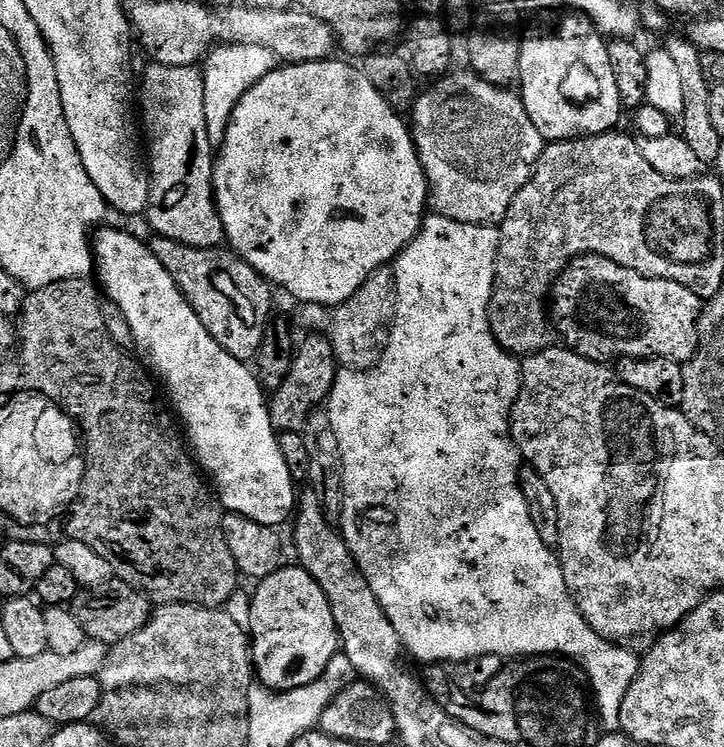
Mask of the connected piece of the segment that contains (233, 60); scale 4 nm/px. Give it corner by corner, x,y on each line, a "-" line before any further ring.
221,44
213,47
202,64
204,73
204,89
206,90
206,118
213,145
224,143
224,135
228,129
230,118
242,102
244,95
252,89
266,74
278,67
276,55
262,46
249,44

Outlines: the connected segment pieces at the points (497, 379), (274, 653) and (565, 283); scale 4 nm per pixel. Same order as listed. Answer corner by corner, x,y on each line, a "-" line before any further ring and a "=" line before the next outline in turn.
428,214
420,232
406,245
394,261
396,274
396,317
392,323
390,342
379,362
367,372
355,372
341,367
336,374
332,392
326,401
326,413
338,436
342,448
342,470
344,471
344,509
338,525
350,554
358,562
370,590
378,598
386,618
398,630
398,638
404,644
405,653
424,660
425,665
449,662
472,662
475,656
567,656
585,669
594,681
592,694
600,714
601,725
608,730
620,728
622,702
640,672
637,653
619,648
610,640
604,640
595,632
576,605
566,586
560,557
542,540
531,518
531,507
527,505
520,489
522,457
512,440
512,408
520,393
521,361
511,356
494,338
488,321
488,307
492,287
496,281
496,259
500,234
495,227
486,224
454,222
445,216
=
282,566
273,576
259,581
252,598
251,631
264,632
260,636
261,648
254,652
254,672
259,683
273,692
294,690
314,682
326,670
327,659
316,652
308,652
304,644
296,644
296,636
336,636
338,629
330,598
306,569
299,566
=
579,256
571,260
564,273
556,279
550,297
550,319
555,335
582,358
599,364
630,358
666,358
681,366
696,356
698,325
702,315
702,301
686,286
662,278
650,278
618,266
605,256

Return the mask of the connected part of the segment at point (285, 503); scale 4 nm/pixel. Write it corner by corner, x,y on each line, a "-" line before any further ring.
101,227
94,236
94,272
97,277
100,275
99,287
124,315
137,346
144,351
143,359
150,365
151,371
161,381
164,379
168,383
167,399
170,404
172,399
171,407
179,423
186,429
186,440
197,465
214,485
215,495
228,512
254,518
254,522
262,522
271,528
280,526
287,516
289,519
293,515
298,503
298,488
279,449
278,433
268,413
269,397
257,373
245,361
231,356
209,334
206,326
202,326
198,314
194,314
190,302
177,286
176,279
169,274
166,266
162,266
162,262
158,262
147,243
143,244
138,237
120,228
108,227

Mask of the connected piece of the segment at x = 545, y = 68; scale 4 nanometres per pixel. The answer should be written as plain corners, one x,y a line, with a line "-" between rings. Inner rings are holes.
564,14
549,28
536,28
521,39
518,95
548,142
611,132
622,115
605,37
583,14

